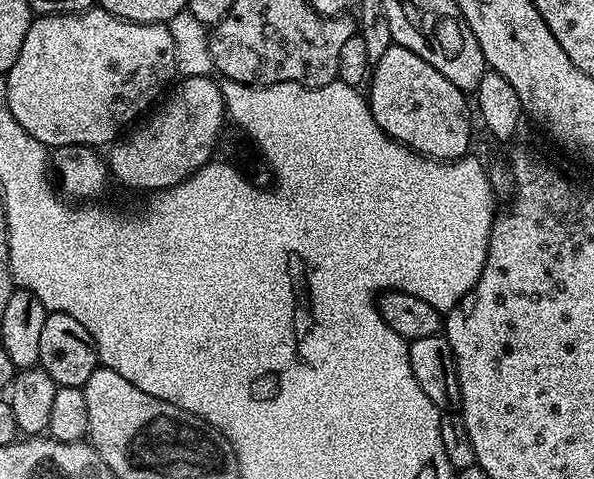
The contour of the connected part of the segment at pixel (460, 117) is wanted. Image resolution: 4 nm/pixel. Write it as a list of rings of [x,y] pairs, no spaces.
[[[392,44],[381,60],[373,63],[369,74],[369,105],[377,124],[401,145],[416,150],[426,158],[454,160],[468,153],[471,122],[467,119],[464,91],[445,80],[433,64],[421,60],[417,52]]]

